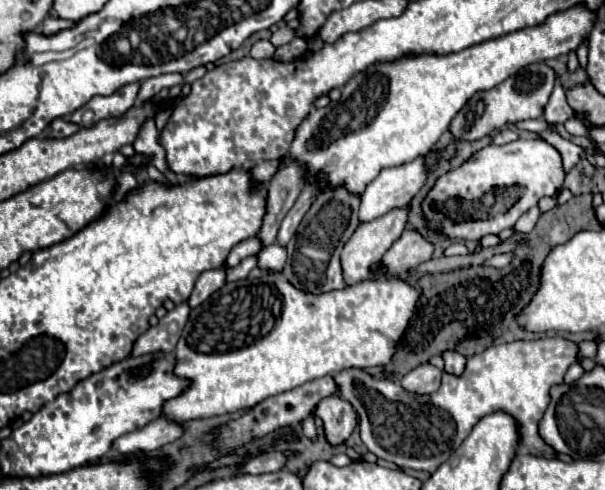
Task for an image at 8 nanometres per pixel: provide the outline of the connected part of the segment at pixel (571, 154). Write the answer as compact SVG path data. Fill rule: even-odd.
M541 133L541 137L547 139L551 145L557 147L557 151L559 151L561 157L563 157L563 169L565 169L565 173L569 173L569 171L579 163L579 157L587 151L585 147L579 147L579 145L567 141L567 139L563 139L563 137L559 137L557 133Z

